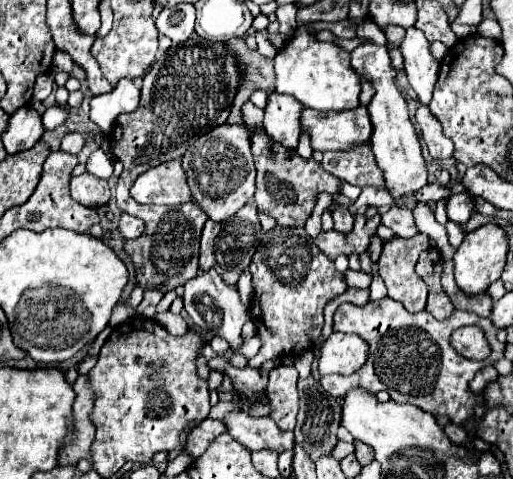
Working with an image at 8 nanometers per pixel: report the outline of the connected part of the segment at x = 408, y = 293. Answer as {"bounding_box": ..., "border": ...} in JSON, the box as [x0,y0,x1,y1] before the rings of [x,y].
{"bounding_box":[383,232,429,312],"border":[[[417,232],[413,238],[393,238],[383,246],[383,282],[389,290],[389,296],[393,300],[399,300],[407,312],[421,312],[425,310],[427,302],[427,284],[417,276],[415,264],[419,260],[419,254],[429,248],[429,236]]]}

